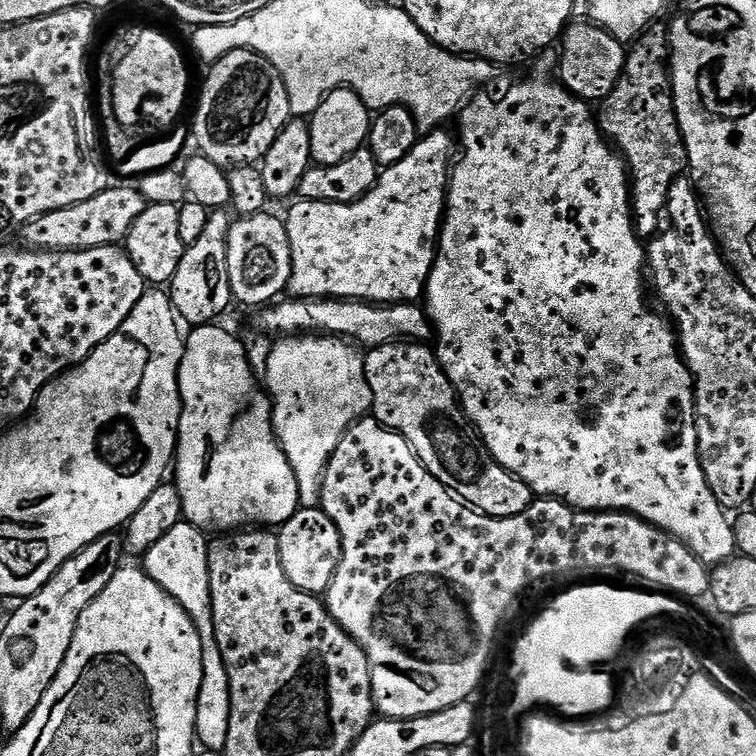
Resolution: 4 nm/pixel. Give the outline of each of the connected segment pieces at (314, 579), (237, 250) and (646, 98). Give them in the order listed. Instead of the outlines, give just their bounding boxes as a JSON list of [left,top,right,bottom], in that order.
[[278,507,342,593],[226,210,292,309],[598,30,688,238]]

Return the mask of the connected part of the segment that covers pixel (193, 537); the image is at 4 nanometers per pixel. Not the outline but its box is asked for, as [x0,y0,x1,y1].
[142,522,230,754]

